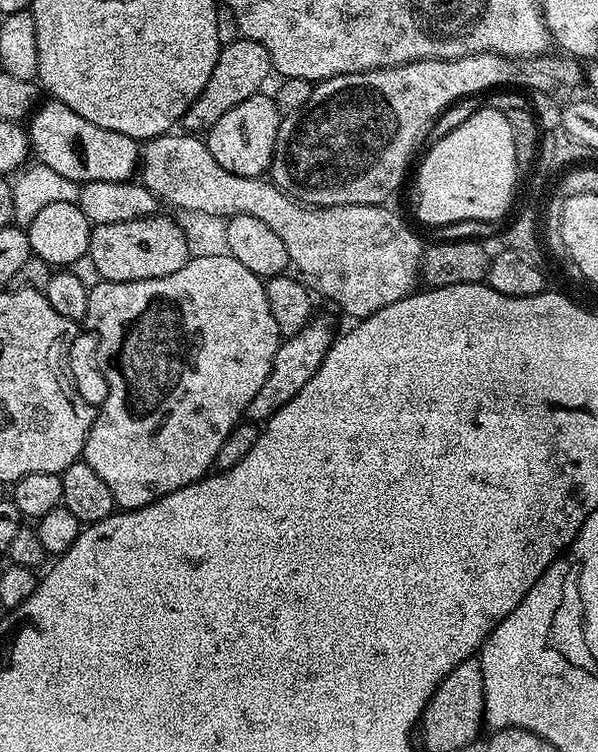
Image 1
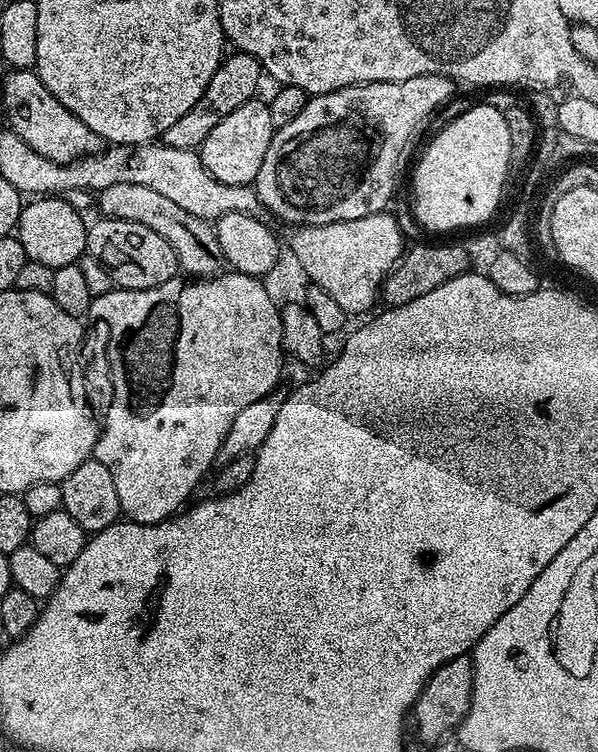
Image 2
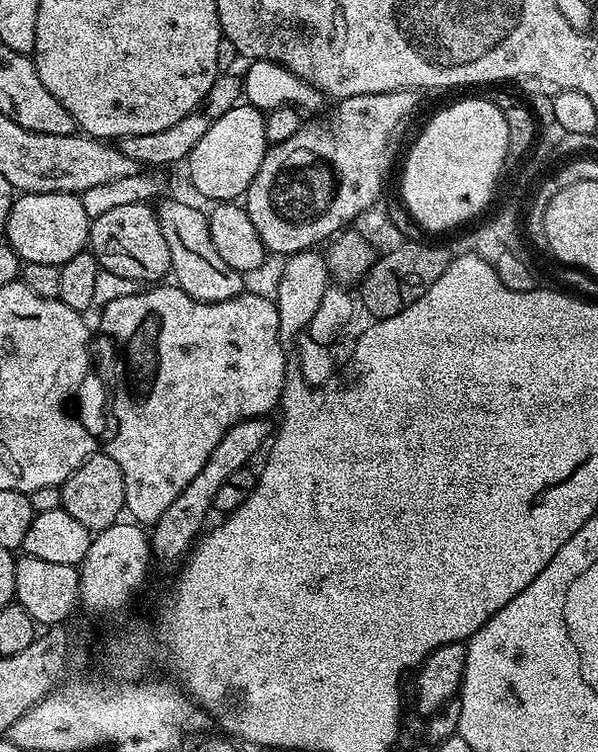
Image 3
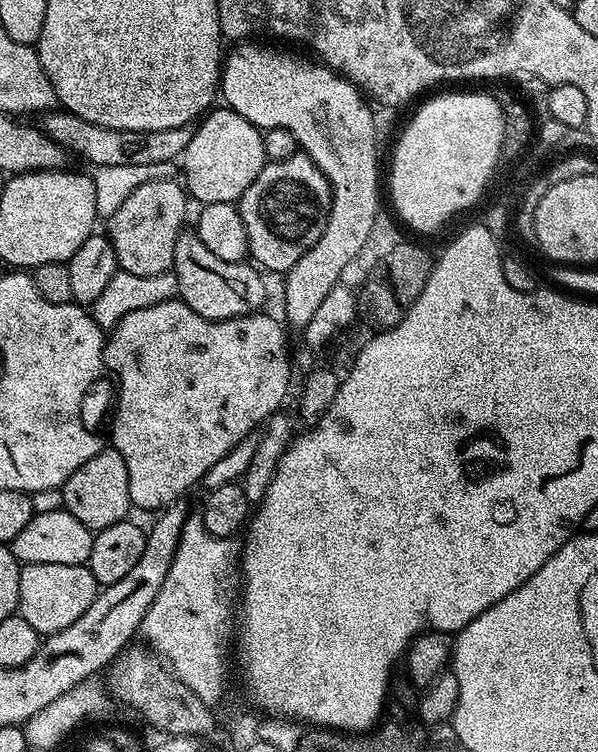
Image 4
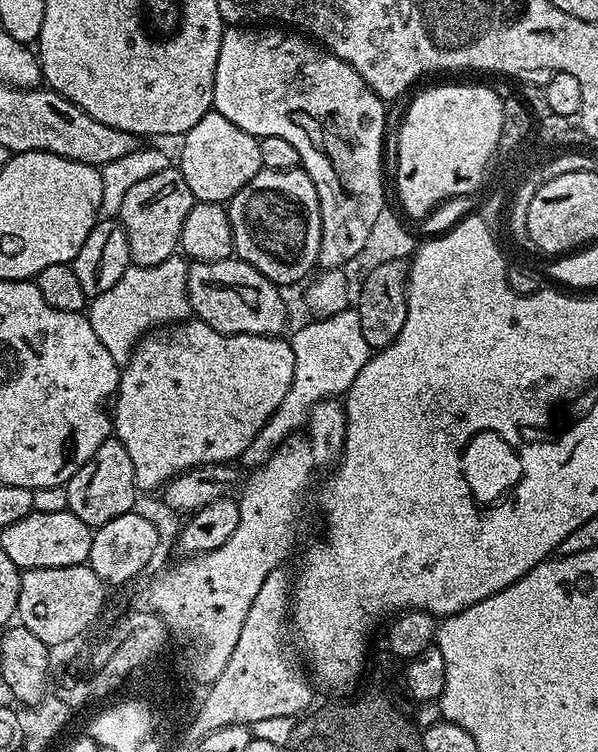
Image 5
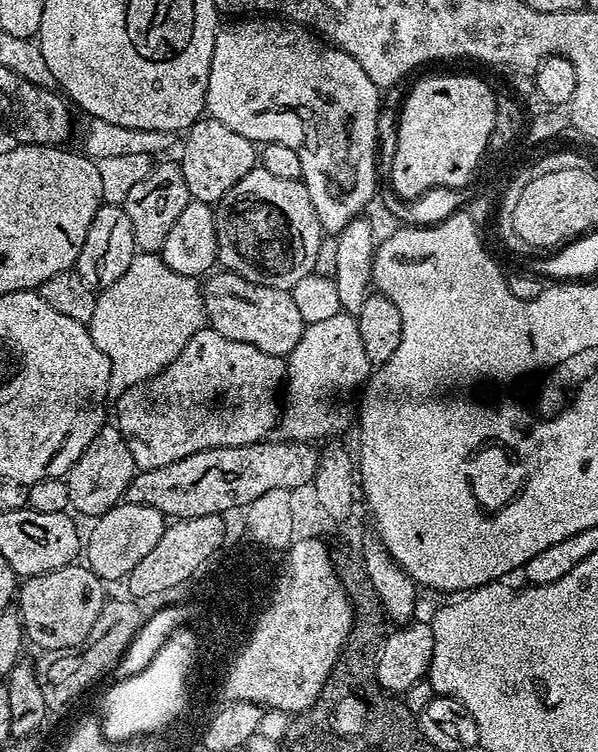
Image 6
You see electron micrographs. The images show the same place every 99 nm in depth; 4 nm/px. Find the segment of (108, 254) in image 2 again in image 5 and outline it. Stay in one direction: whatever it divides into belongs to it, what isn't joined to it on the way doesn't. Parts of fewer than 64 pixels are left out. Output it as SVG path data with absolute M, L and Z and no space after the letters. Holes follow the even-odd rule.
M171 166L137 182L126 193L118 219L130 242L132 264L138 268L158 268L166 258L177 255L182 234L182 222L190 214L194 197L179 167Z

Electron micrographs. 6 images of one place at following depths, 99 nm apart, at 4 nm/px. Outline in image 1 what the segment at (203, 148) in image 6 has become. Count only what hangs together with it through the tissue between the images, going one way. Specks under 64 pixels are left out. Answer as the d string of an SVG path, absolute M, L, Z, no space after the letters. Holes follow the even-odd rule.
M257 94L246 98L246 102L238 102L234 110L226 110L206 133L206 143L210 154L214 154L214 162L218 162L222 170L230 170L230 174L263 177L271 169L282 117L276 109L275 99L264 95Z

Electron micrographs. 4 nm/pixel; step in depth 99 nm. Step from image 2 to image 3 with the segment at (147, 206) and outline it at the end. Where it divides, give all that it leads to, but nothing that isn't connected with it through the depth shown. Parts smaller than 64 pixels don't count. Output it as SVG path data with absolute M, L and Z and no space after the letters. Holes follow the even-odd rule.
M161 199L155 209L158 222L162 226L162 235L166 237L166 246L170 246L174 261L171 275L176 276L175 283L186 294L190 294L190 298L207 304L226 302L241 295L246 288L245 277L226 266L226 261L218 254L218 250L214 250L214 238L210 238L207 215L184 200L166 199Z

